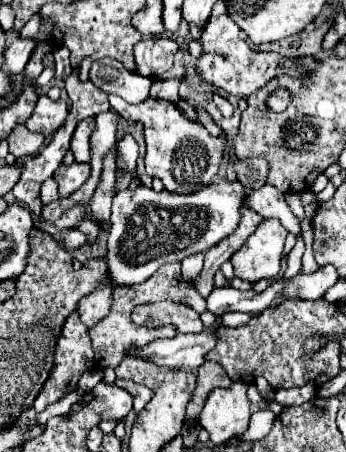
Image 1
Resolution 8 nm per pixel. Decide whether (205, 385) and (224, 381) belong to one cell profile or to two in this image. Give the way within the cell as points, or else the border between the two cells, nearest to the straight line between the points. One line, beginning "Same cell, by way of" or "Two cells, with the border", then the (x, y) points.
Same cell, by way of (214, 379)

